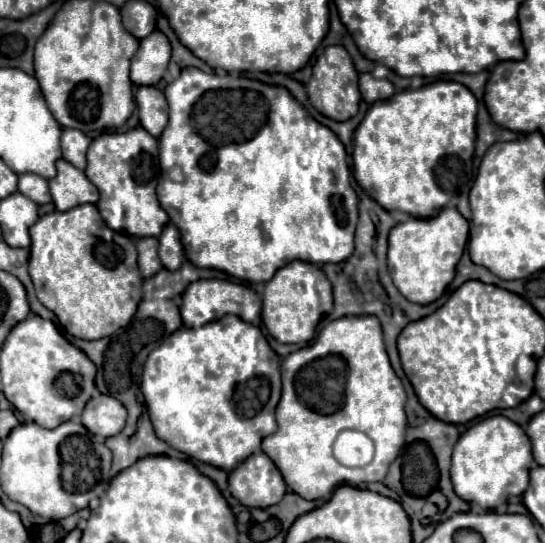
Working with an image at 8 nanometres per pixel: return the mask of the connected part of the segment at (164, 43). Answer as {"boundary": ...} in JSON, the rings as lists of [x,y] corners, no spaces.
{"boundary":[[[152,31],[140,41],[140,49],[132,57],[130,79],[136,85],[156,85],[170,61],[170,41],[162,31]]]}

